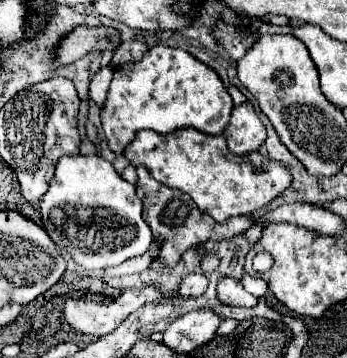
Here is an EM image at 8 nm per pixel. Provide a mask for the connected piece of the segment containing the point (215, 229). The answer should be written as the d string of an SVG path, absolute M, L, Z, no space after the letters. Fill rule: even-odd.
M137 167L137 175L139 175L137 195L143 201L143 217L149 223L155 241L161 245L159 263L163 269L173 269L181 261L183 251L187 251L199 243L205 243L213 237L231 239L237 233L245 233L247 227L251 225L249 217L237 217L237 227L223 227L219 223L207 223L203 213L197 209L197 205L193 203L193 199L187 193L181 193L179 189L171 189L171 187L157 183L145 167Z

